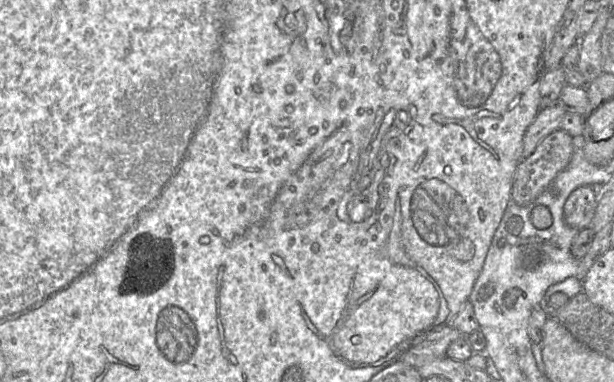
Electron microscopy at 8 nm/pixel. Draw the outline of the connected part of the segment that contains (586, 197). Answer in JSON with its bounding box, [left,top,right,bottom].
[564,185,596,230]

